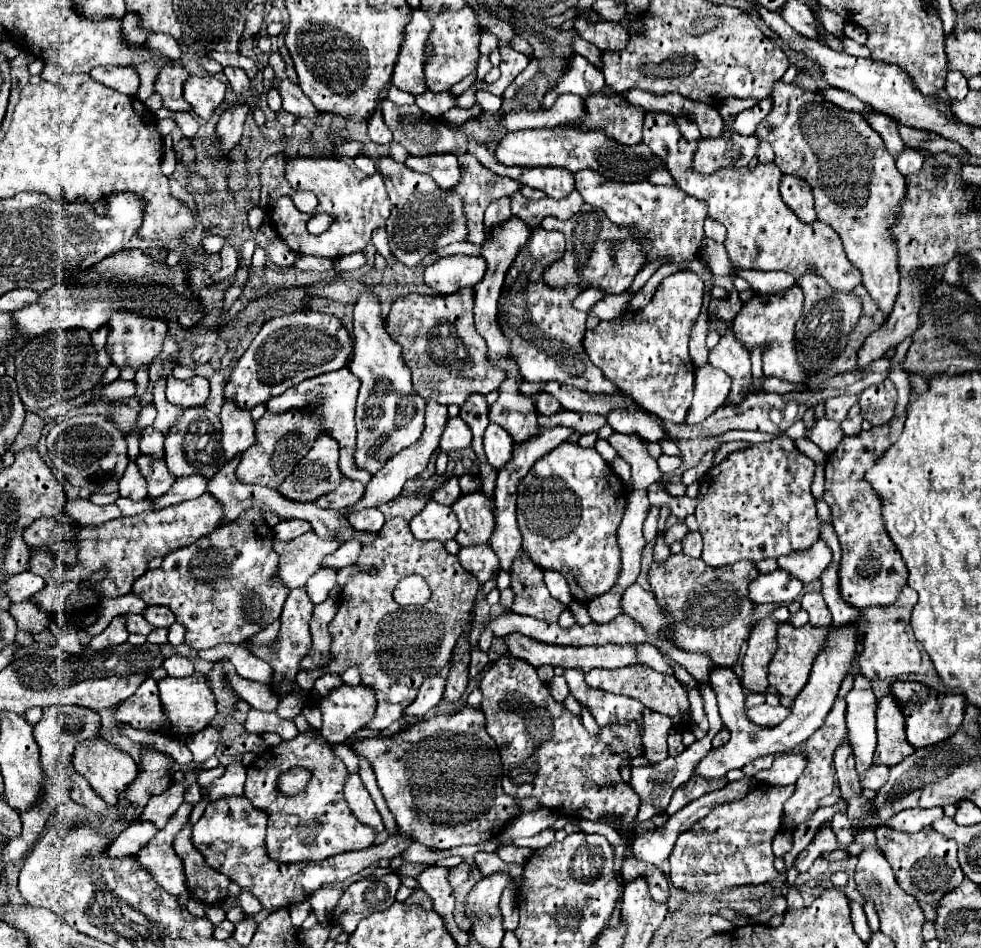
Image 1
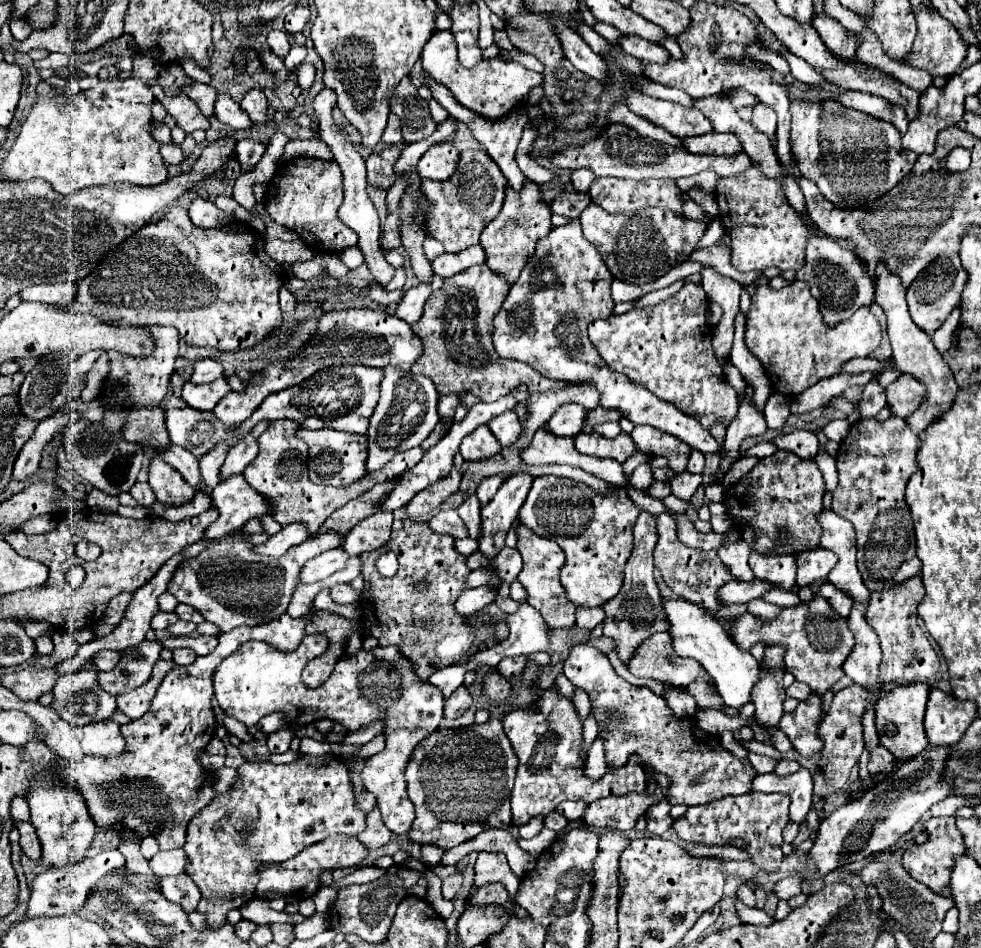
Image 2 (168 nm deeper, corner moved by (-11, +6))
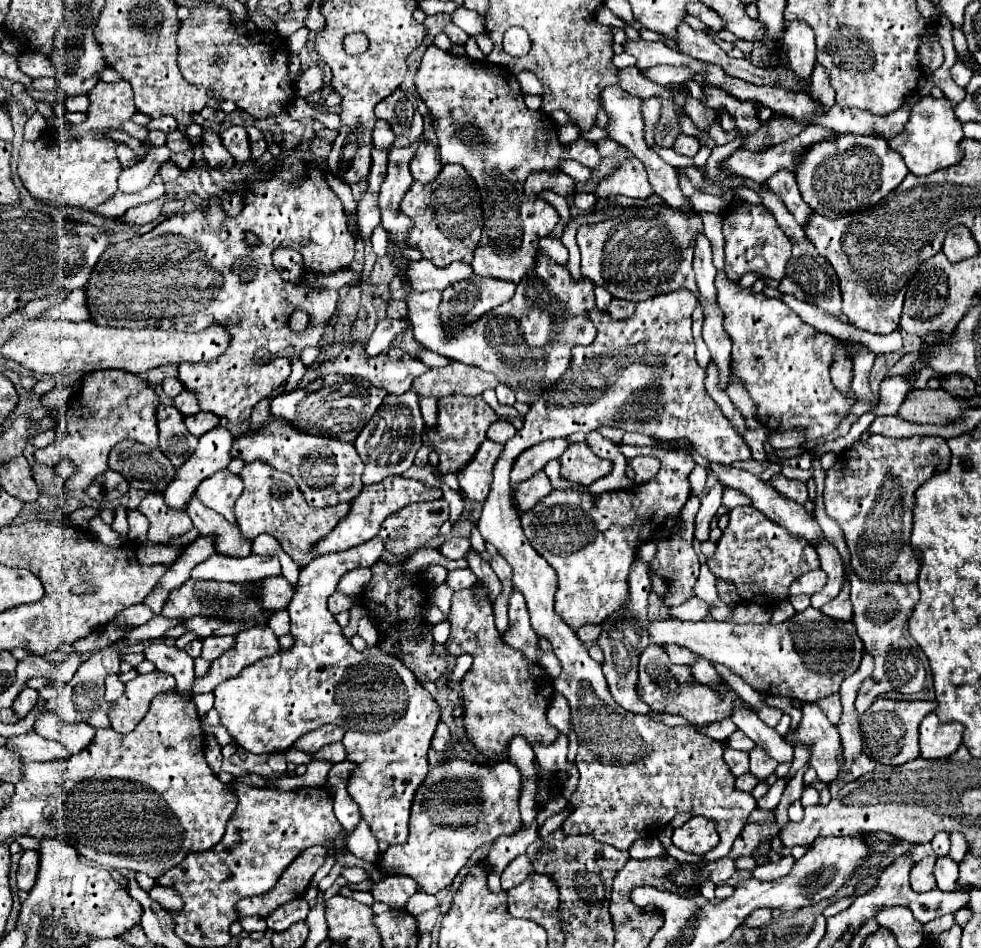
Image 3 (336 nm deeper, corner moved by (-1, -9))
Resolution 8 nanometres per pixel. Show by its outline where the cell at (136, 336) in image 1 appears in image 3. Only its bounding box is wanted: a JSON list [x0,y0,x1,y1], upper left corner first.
[34,370,158,491]

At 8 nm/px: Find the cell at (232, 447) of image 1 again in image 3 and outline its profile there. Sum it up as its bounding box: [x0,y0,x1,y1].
[196,469,242,525]

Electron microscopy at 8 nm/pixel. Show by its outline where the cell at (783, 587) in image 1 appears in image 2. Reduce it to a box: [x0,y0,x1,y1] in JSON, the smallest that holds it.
[718,580,774,604]

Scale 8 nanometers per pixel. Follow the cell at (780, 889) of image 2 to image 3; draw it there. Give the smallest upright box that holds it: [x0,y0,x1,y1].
[746,909,772,927]

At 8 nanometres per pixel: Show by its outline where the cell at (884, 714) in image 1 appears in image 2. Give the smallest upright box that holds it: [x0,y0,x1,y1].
[876,684,930,760]

